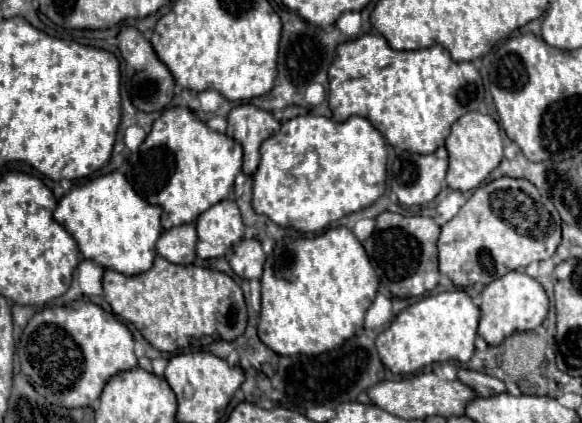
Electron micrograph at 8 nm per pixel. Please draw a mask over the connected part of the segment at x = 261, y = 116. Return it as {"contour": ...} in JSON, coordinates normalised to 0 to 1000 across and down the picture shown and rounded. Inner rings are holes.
{"contour":[[[412,246],[392,270],[392,322],[419,350],[419,411],[433,416],[447,388],[447,340],[478,312],[481,288],[457,260]]]}

